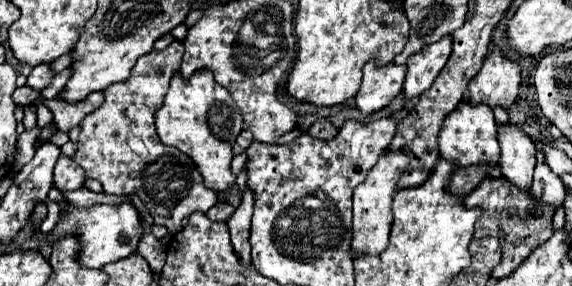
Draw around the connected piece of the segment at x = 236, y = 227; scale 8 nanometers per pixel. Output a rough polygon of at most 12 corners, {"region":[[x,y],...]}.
{"region":[[246,190],[228,220],[232,248],[250,266],[250,220],[254,196]]}

